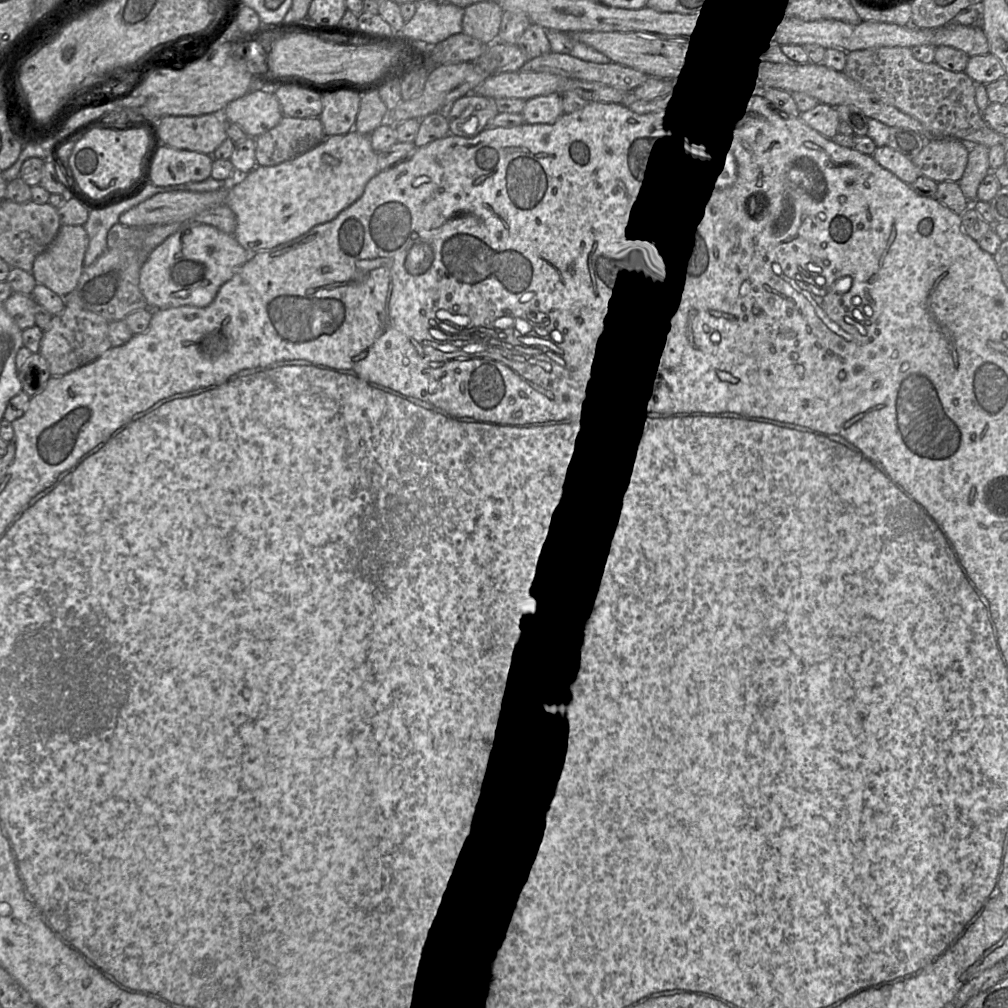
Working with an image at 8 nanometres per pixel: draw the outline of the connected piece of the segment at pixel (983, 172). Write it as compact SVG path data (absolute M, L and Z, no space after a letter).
M970 144L968 163L957 182L970 205L978 200L978 187L989 172L989 147L983 144Z

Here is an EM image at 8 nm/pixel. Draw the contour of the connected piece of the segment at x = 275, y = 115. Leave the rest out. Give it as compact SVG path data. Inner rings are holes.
M262 90L249 91L223 109L223 119L239 125L252 138L275 127L282 117L281 106L275 94Z

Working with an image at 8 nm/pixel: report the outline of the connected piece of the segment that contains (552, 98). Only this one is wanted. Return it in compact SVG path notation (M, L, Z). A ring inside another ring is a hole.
M553 93L546 96L536 96L526 100L522 116L526 124L554 123L564 114L562 94Z

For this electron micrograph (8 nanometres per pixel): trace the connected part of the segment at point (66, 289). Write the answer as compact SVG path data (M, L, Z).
M62 225L48 248L34 260L32 275L37 284L43 284L61 297L65 297L77 286L83 272L83 260L89 238L82 225Z

